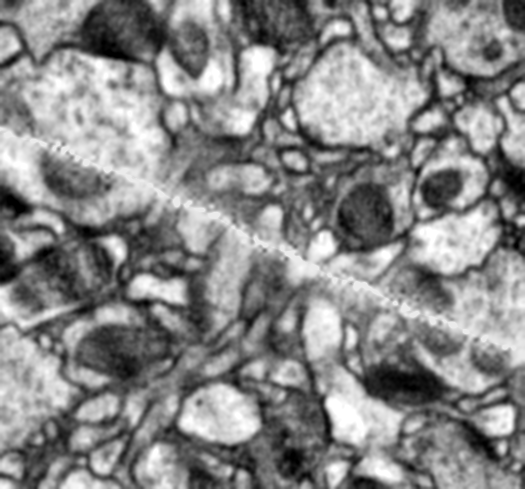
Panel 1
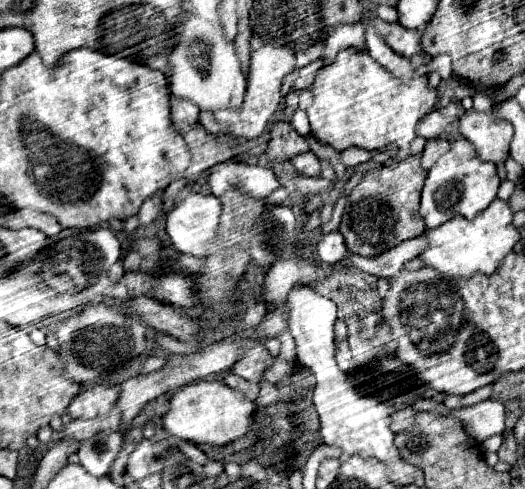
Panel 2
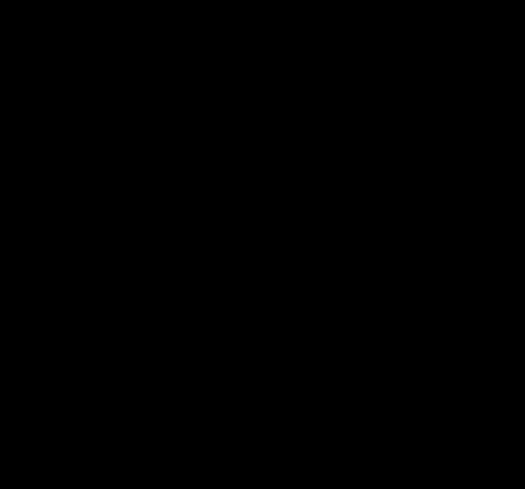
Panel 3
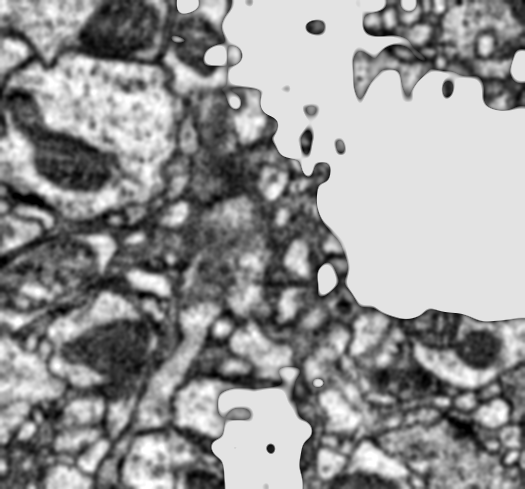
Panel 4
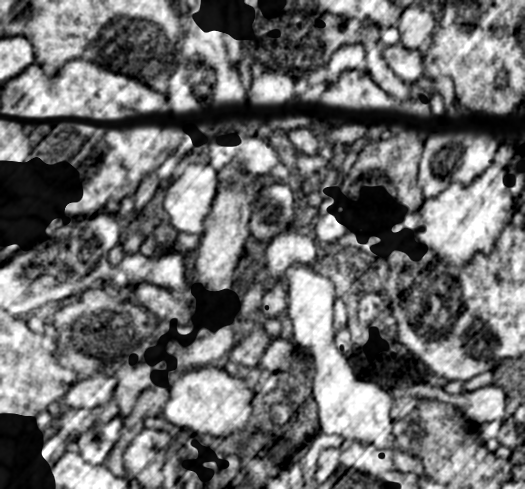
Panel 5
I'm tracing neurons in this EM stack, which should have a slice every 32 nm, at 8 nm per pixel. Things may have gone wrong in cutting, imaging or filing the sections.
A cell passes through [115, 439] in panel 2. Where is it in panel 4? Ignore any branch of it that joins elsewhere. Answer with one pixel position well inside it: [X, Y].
[89, 461]

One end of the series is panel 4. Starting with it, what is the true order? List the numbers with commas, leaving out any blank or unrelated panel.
4, 1, 5, 2

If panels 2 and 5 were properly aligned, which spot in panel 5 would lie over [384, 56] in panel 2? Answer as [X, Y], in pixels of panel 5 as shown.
[386, 81]

